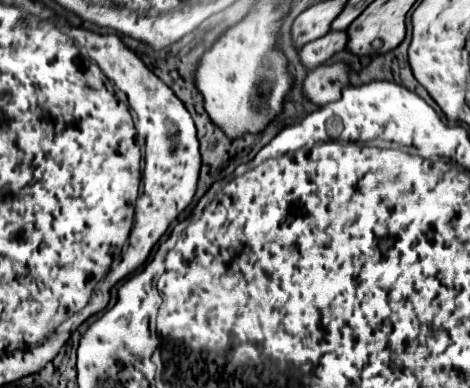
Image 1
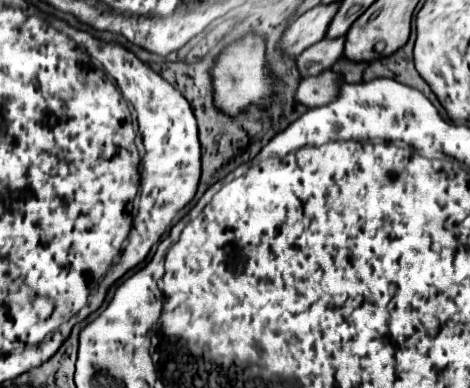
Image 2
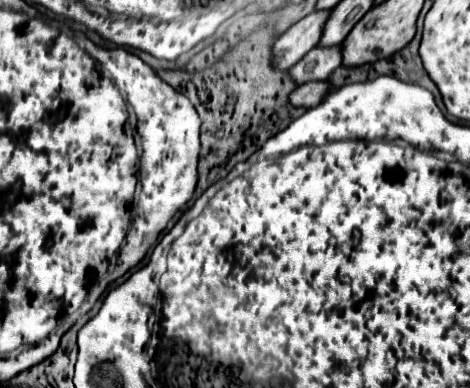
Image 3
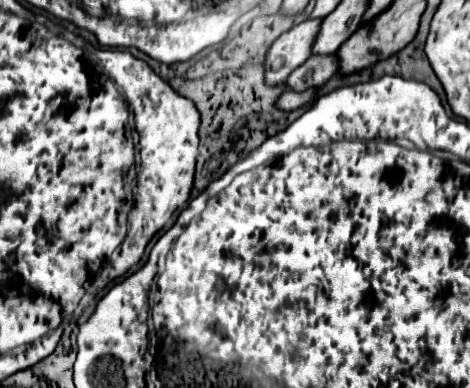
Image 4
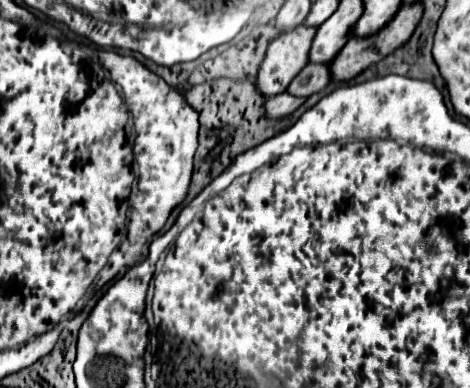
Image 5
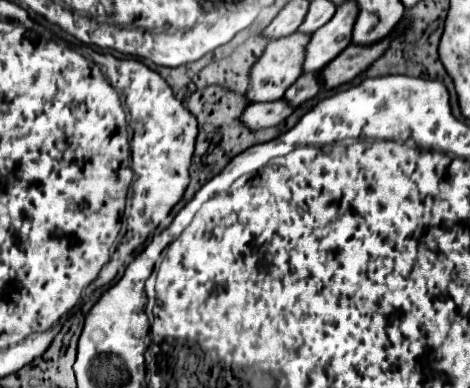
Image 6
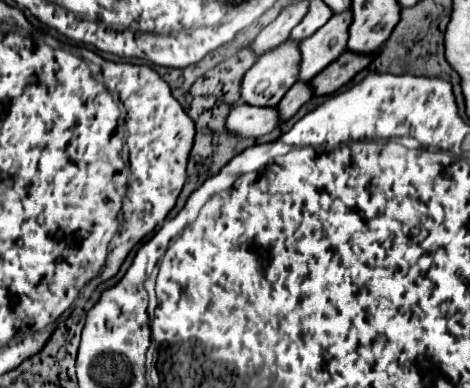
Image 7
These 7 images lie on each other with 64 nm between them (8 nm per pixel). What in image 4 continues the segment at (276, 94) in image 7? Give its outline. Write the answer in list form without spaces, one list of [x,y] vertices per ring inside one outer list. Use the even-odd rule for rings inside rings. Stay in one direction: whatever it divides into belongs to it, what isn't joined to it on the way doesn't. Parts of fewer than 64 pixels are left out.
[[[304,20],[296,26],[292,26],[288,32],[284,32],[268,50],[264,72],[268,84],[286,84],[288,76],[308,60],[312,54],[312,44],[316,40],[316,34],[320,30],[320,20]],[[280,68],[288,68],[280,70]]]

